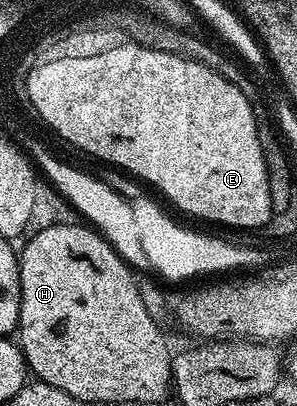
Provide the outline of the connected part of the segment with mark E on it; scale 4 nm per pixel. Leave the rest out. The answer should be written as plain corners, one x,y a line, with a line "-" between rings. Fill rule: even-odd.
117,49
107,57
86,59
84,62
64,62
63,64
39,63
32,72
25,73
26,92
29,107
38,111
38,116
59,136
67,140
79,153
98,152
98,156
110,156
110,160
118,160
118,164
126,164
126,168
134,168
134,172
142,172
142,176
150,176
154,184
162,184
174,200
178,200
179,213
187,212
190,216
199,216
202,220
215,220
218,224
231,224
234,228
256,228
262,230
269,223
272,215
270,206
270,187
268,186
267,153
262,150
258,137
258,126
254,120
253,107
245,97
244,91
235,82
228,81
218,72
210,68
209,63
202,64
198,58
187,58
167,53
165,56
147,54
143,49
132,51

